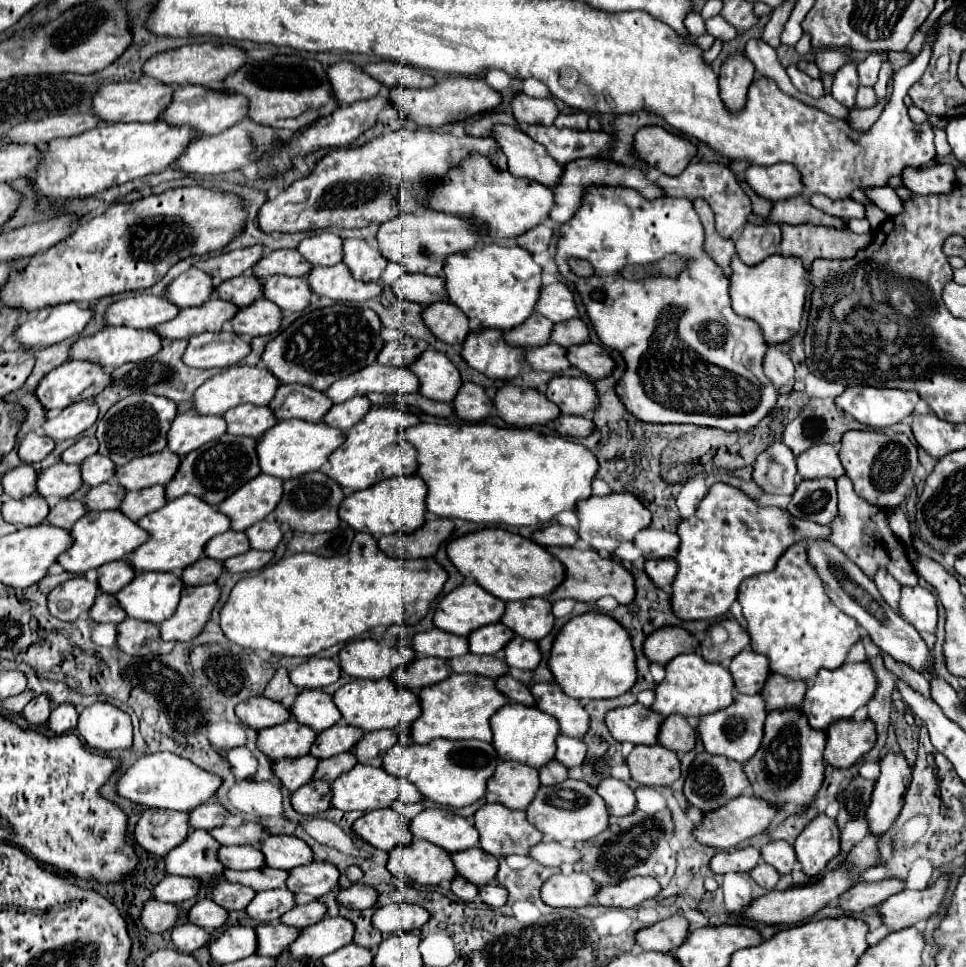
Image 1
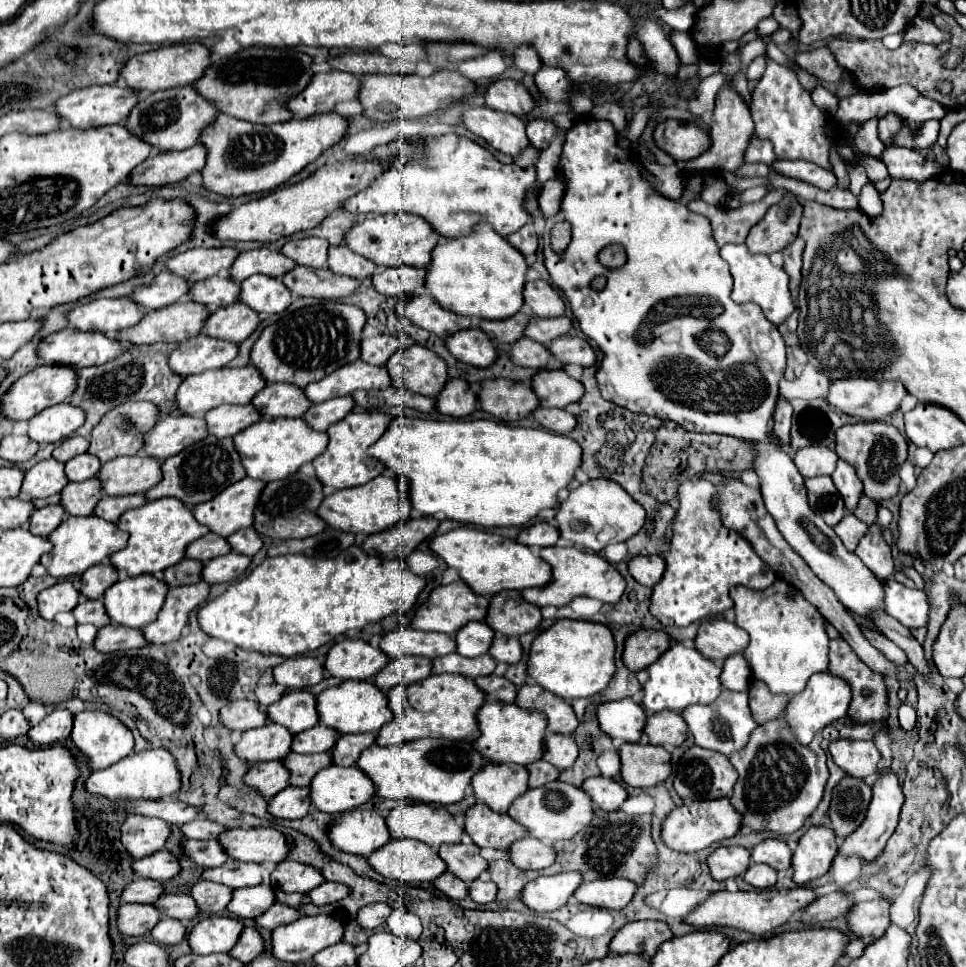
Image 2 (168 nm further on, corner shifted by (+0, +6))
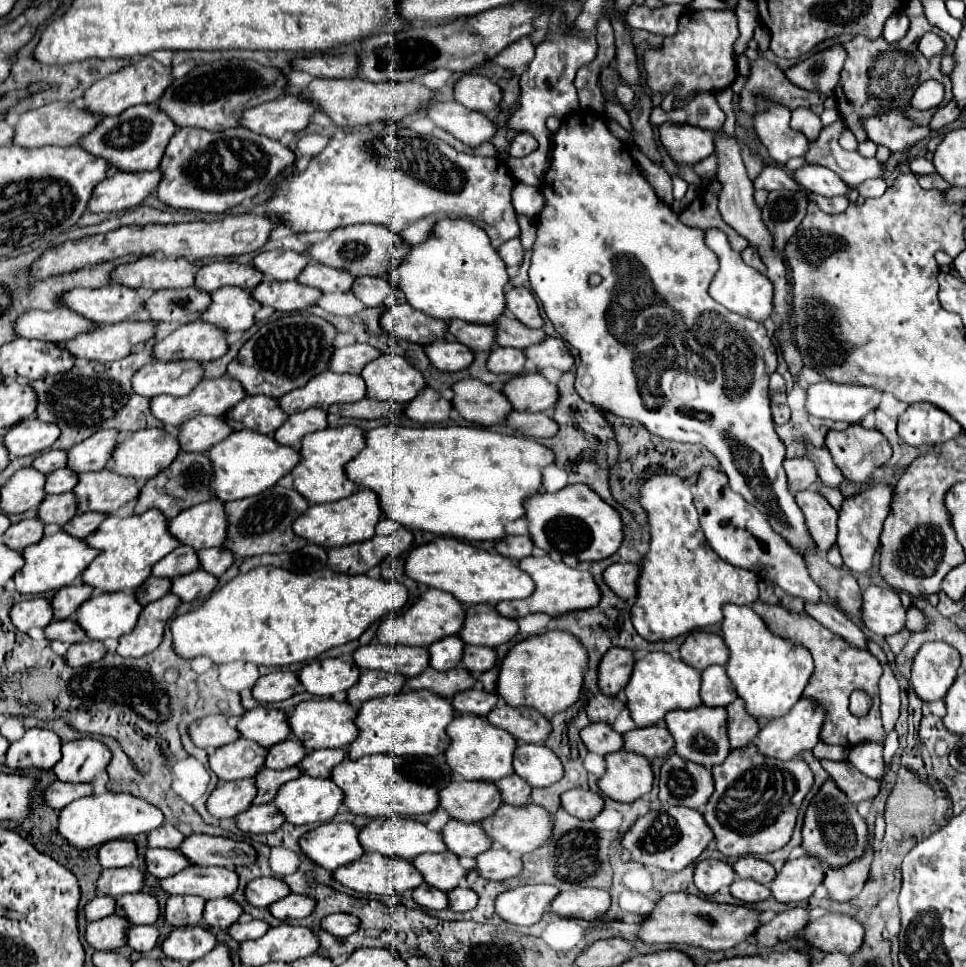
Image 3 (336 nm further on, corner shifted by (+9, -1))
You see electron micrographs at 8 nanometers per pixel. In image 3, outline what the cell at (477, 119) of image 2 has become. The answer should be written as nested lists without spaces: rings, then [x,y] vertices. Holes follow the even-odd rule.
[[[431,102],[427,106],[427,116],[443,130],[459,138],[467,146],[479,146],[491,142],[497,126],[481,112],[467,110],[457,102]]]

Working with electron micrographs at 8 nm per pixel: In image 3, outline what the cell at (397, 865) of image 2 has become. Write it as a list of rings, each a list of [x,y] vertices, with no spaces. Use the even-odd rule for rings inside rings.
[[[363,854],[359,860],[337,868],[333,872],[333,878],[339,884],[343,884],[345,888],[351,888],[361,894],[377,894],[377,896],[403,894],[405,890],[413,890],[419,884],[423,884],[421,874],[413,868],[413,864],[409,860],[397,860],[391,856],[383,856],[383,854]]]

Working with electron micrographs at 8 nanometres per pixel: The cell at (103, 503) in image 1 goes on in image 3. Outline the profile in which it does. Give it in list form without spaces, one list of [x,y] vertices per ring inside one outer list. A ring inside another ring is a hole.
[[[73,492],[45,496],[37,508],[37,518],[43,524],[67,524],[77,514],[77,498]]]

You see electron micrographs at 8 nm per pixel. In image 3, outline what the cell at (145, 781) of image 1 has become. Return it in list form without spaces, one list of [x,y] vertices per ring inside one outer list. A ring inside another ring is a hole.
[[[55,780],[49,788],[43,790],[43,800],[49,808],[61,810],[69,802],[89,796],[89,794],[91,794],[91,784],[67,784],[67,782]]]

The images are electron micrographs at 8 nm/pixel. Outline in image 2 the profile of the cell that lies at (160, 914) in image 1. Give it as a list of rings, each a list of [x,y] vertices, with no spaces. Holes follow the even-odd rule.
[[[124,903],[118,909],[118,927],[124,937],[140,937],[160,921],[160,911],[156,905],[142,903]]]

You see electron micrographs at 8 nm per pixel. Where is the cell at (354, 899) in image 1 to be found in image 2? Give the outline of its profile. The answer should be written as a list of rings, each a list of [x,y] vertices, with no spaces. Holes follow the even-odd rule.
[[[322,883],[320,887],[312,889],[308,893],[308,901],[312,901],[314,905],[326,905],[326,903],[334,903],[340,899],[346,899],[350,895],[350,889],[344,887],[342,883]]]

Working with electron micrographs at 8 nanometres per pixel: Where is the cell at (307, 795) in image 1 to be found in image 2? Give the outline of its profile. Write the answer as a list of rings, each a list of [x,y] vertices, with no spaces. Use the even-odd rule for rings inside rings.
[[[286,787],[274,795],[268,811],[280,819],[302,819],[310,811],[310,787]]]

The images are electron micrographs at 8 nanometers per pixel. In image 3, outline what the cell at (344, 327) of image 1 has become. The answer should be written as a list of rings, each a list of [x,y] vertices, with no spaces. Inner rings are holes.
[[[285,314],[277,320],[265,322],[239,350],[235,360],[227,366],[227,374],[241,382],[247,394],[265,394],[281,398],[283,394],[305,386],[313,376],[327,370],[333,352],[335,328],[323,318],[301,314]]]

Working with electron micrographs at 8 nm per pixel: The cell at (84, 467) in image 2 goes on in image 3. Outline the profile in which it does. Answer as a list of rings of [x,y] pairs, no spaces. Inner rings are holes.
[[[59,468],[51,472],[45,480],[45,494],[63,494],[71,492],[77,484],[77,474],[69,468]]]

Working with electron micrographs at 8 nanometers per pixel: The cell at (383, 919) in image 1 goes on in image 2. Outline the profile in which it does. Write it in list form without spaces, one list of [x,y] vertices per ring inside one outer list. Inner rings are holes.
[[[374,903],[374,905],[366,905],[358,911],[358,923],[364,929],[376,929],[380,925],[386,923],[386,919],[392,913],[392,905],[388,903]]]

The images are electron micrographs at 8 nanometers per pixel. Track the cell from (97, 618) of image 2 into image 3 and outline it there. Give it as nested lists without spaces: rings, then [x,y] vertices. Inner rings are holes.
[[[57,620],[45,628],[45,638],[77,644],[77,642],[85,640],[85,632],[73,620]]]

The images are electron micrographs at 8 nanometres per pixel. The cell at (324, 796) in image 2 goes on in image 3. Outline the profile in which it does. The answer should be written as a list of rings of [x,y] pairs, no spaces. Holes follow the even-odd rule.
[[[301,776],[285,782],[273,798],[275,808],[291,824],[313,824],[331,820],[343,800],[343,792],[327,778]]]

